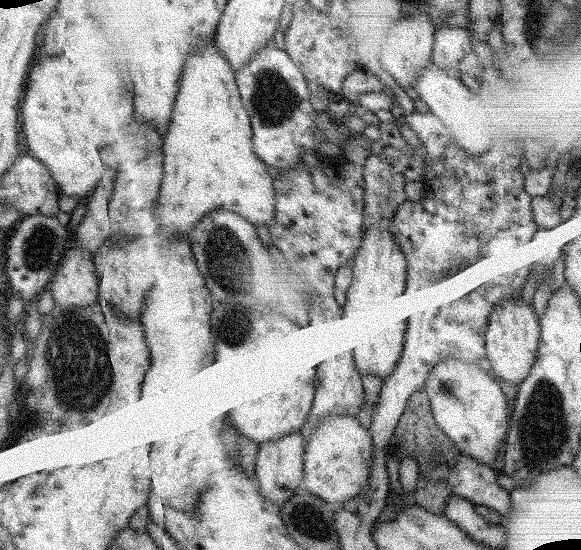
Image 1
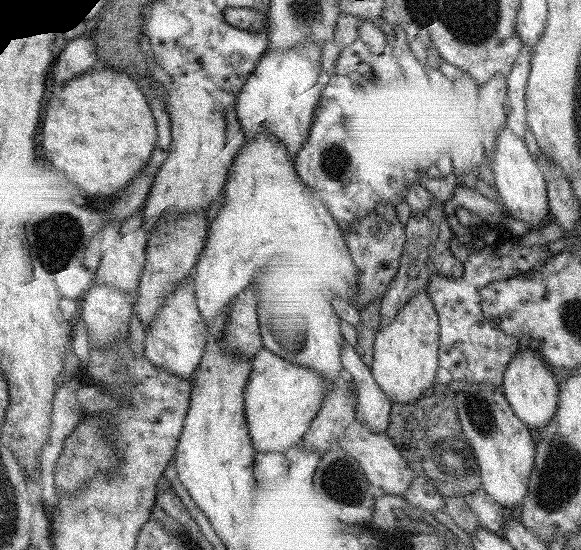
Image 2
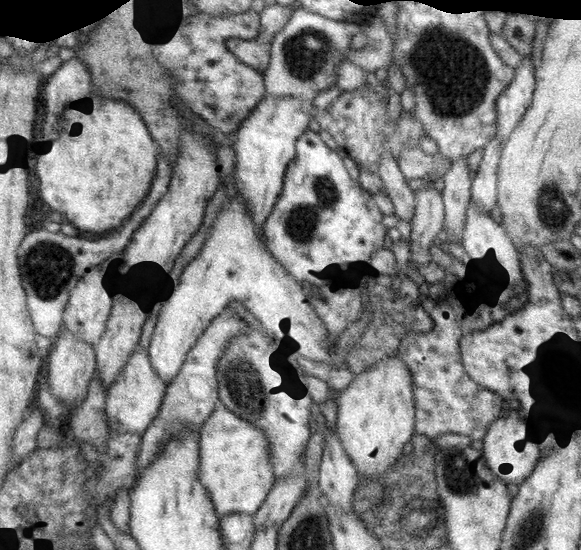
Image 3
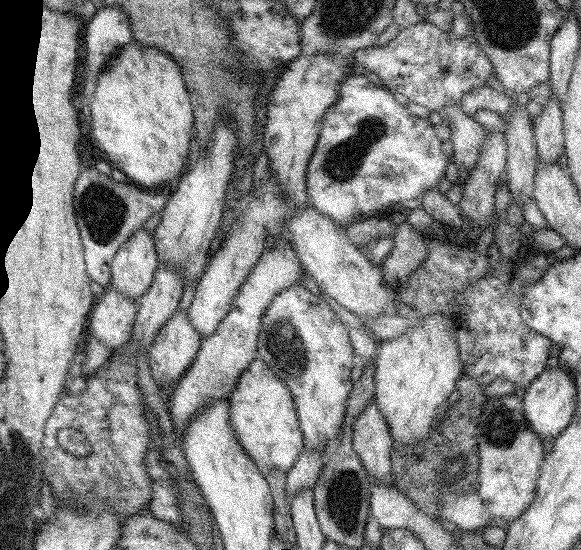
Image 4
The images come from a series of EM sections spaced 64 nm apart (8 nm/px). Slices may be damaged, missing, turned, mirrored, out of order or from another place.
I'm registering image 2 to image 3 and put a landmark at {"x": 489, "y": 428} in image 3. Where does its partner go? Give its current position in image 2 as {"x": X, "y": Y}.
{"x": 508, "y": 377}

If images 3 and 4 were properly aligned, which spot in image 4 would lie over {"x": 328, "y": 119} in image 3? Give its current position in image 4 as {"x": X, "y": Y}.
{"x": 379, "y": 62}

